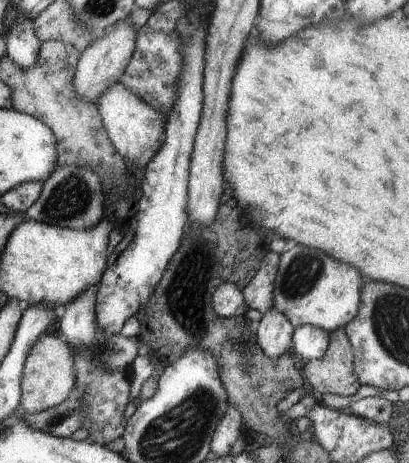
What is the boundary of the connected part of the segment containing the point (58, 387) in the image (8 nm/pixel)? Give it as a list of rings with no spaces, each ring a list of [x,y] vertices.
[[[48,333],[40,335],[40,338],[32,345],[24,363],[20,401],[22,410],[28,414],[34,414],[57,407],[73,395],[75,380],[73,352],[69,344],[61,337],[54,337]]]

